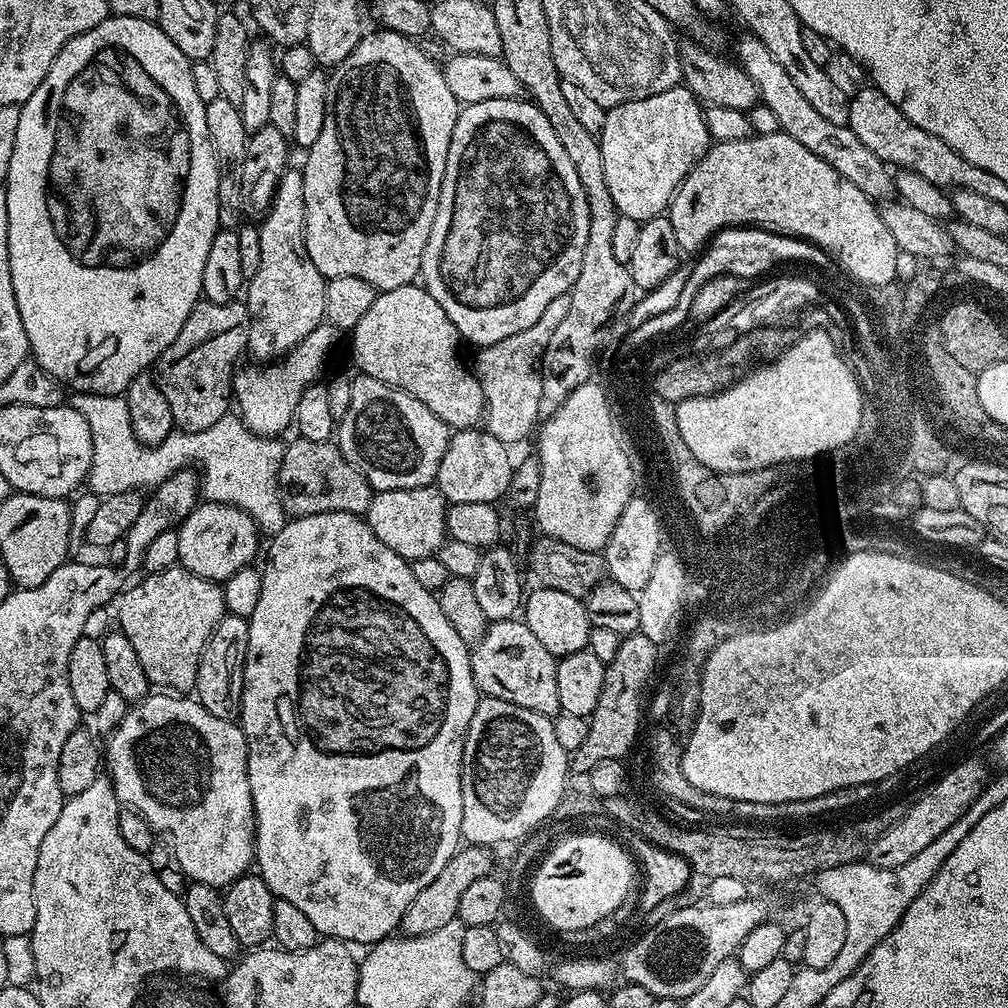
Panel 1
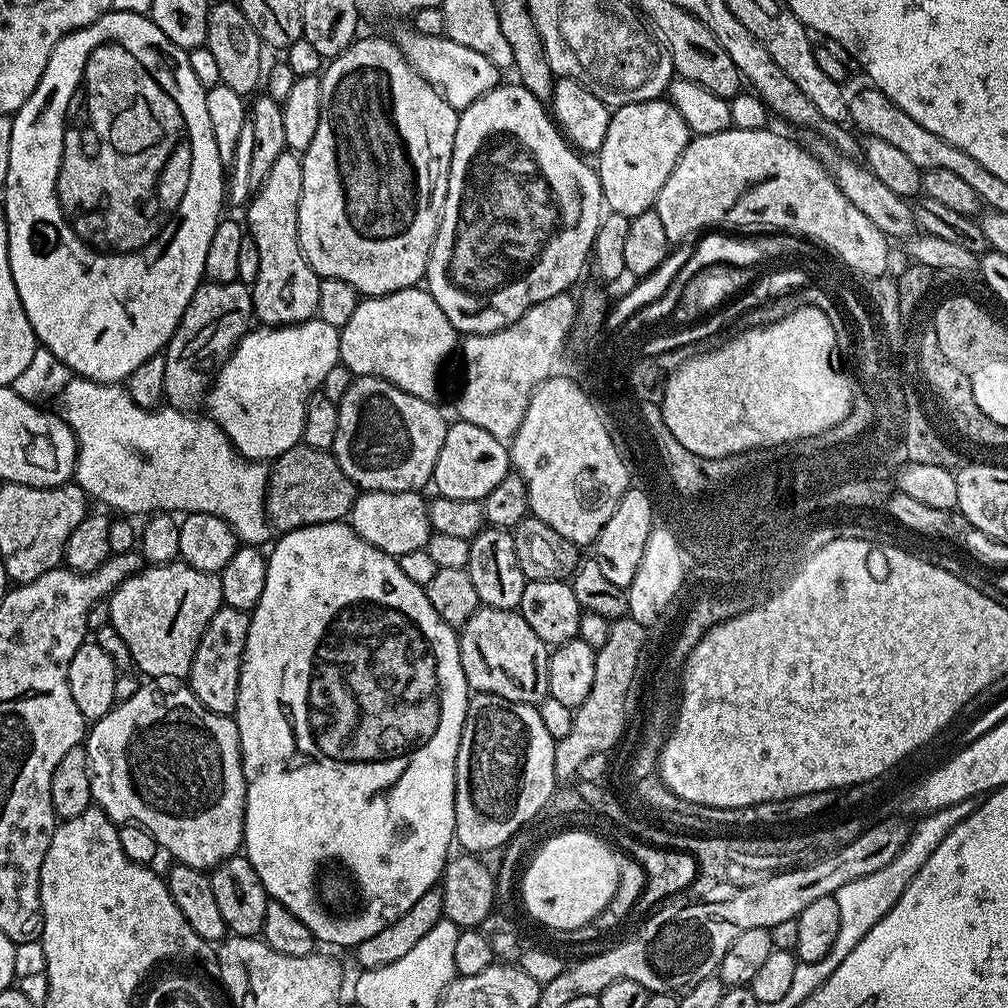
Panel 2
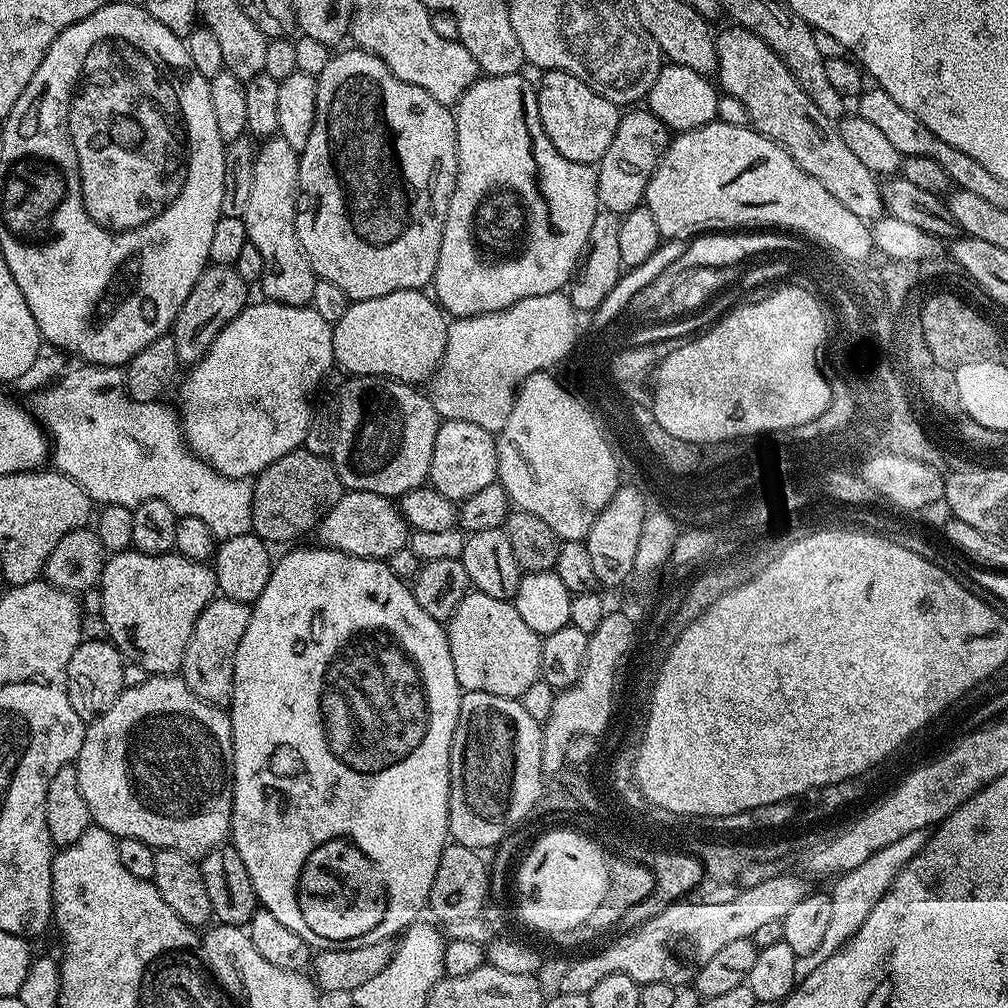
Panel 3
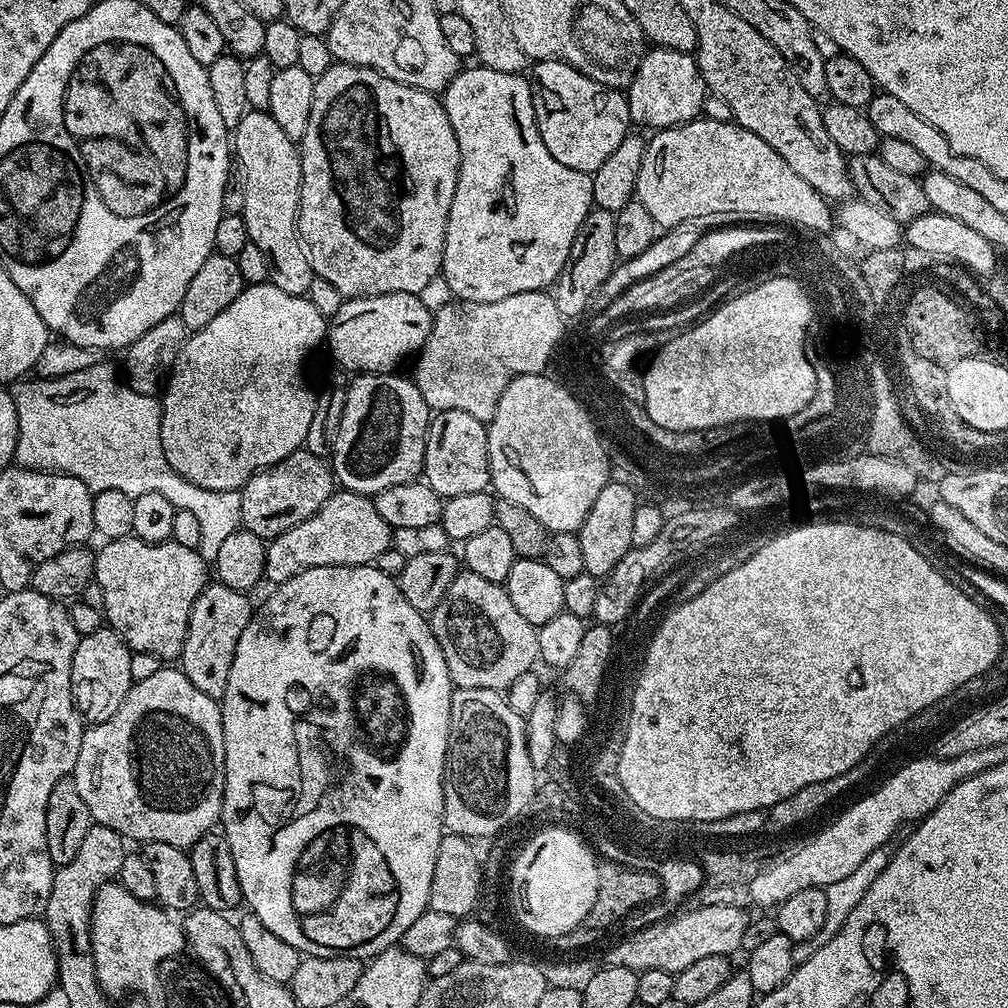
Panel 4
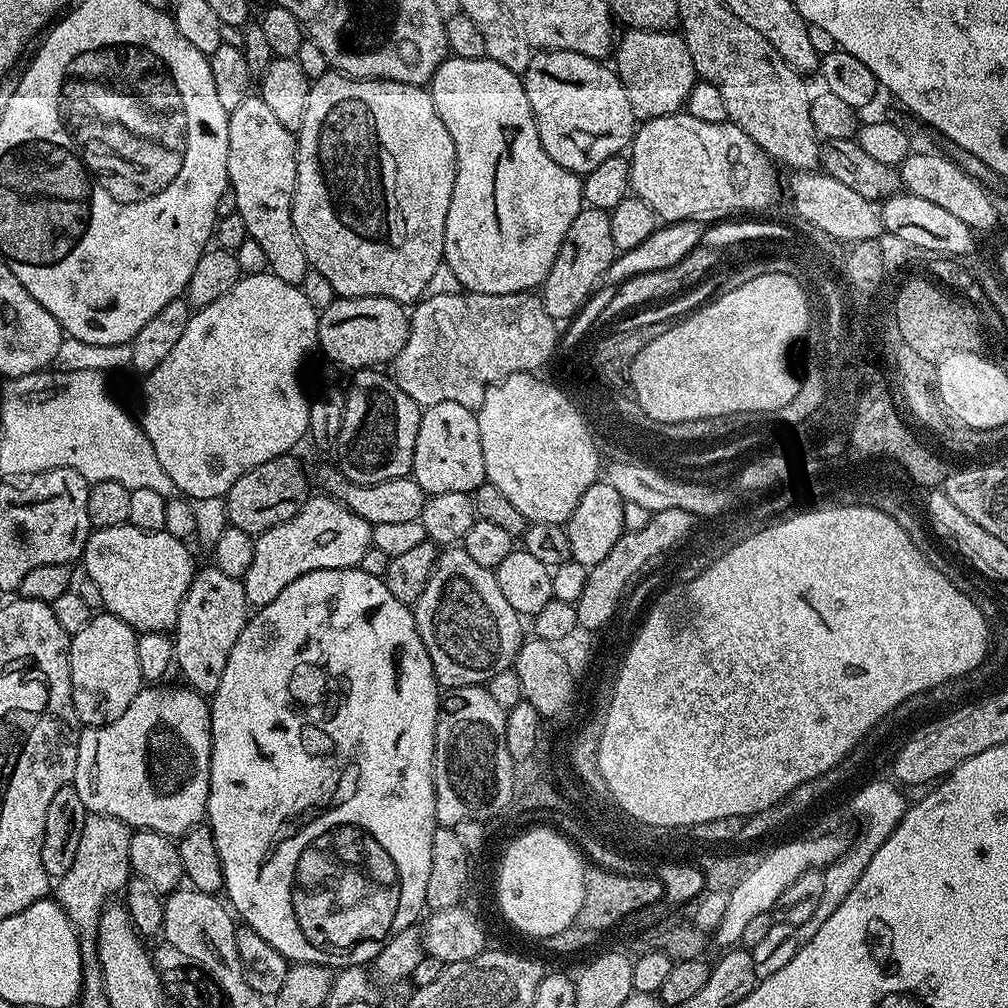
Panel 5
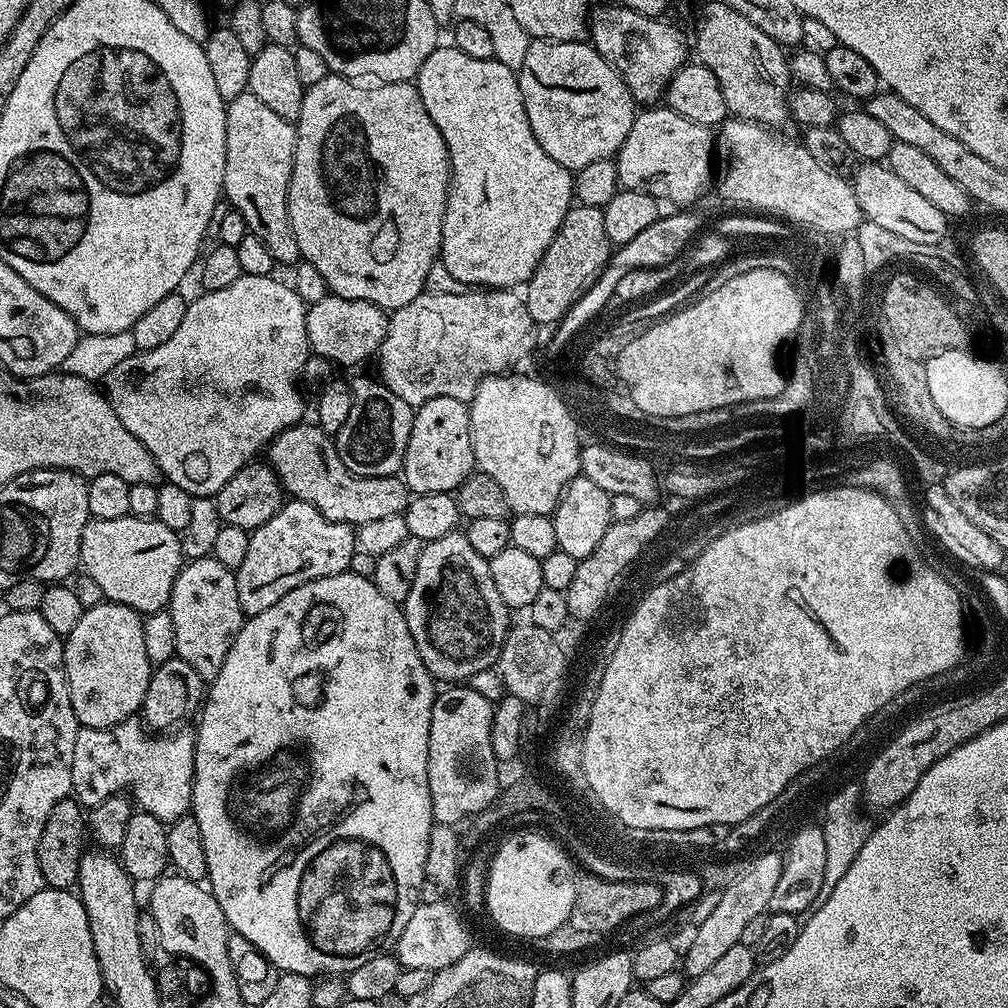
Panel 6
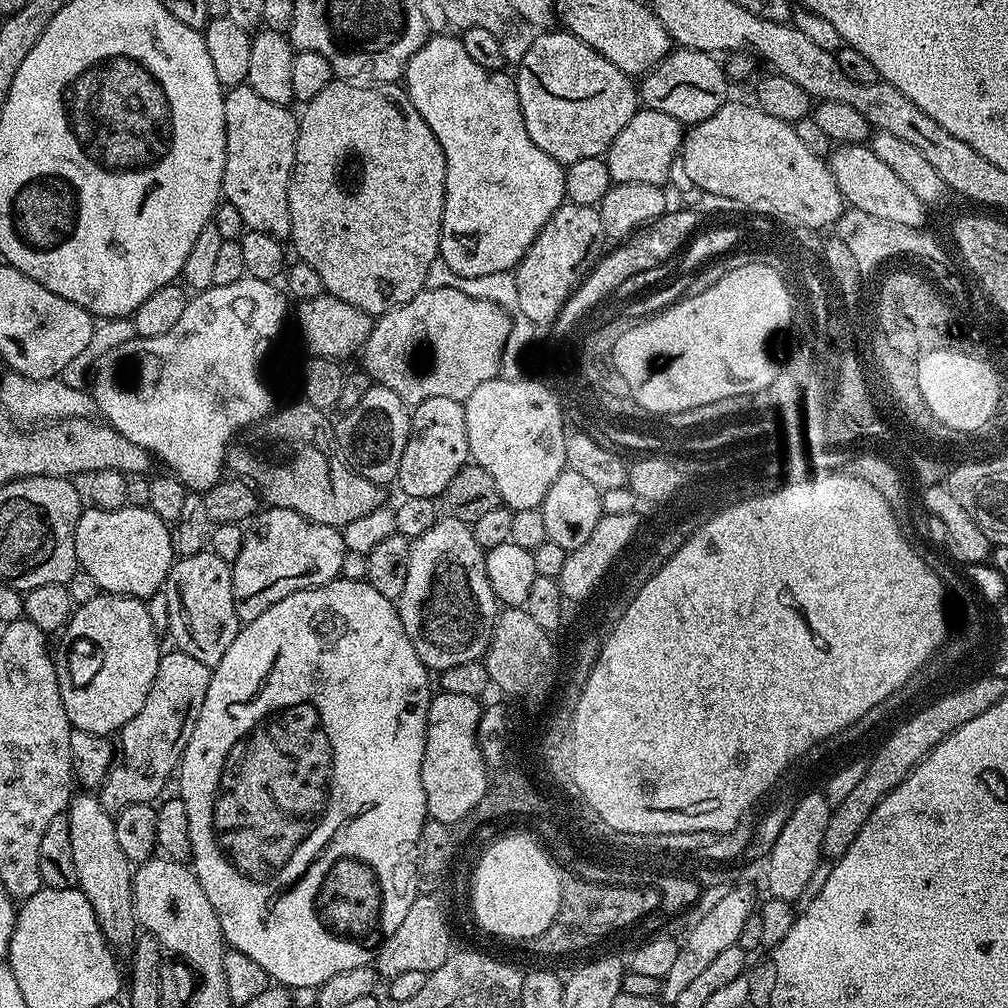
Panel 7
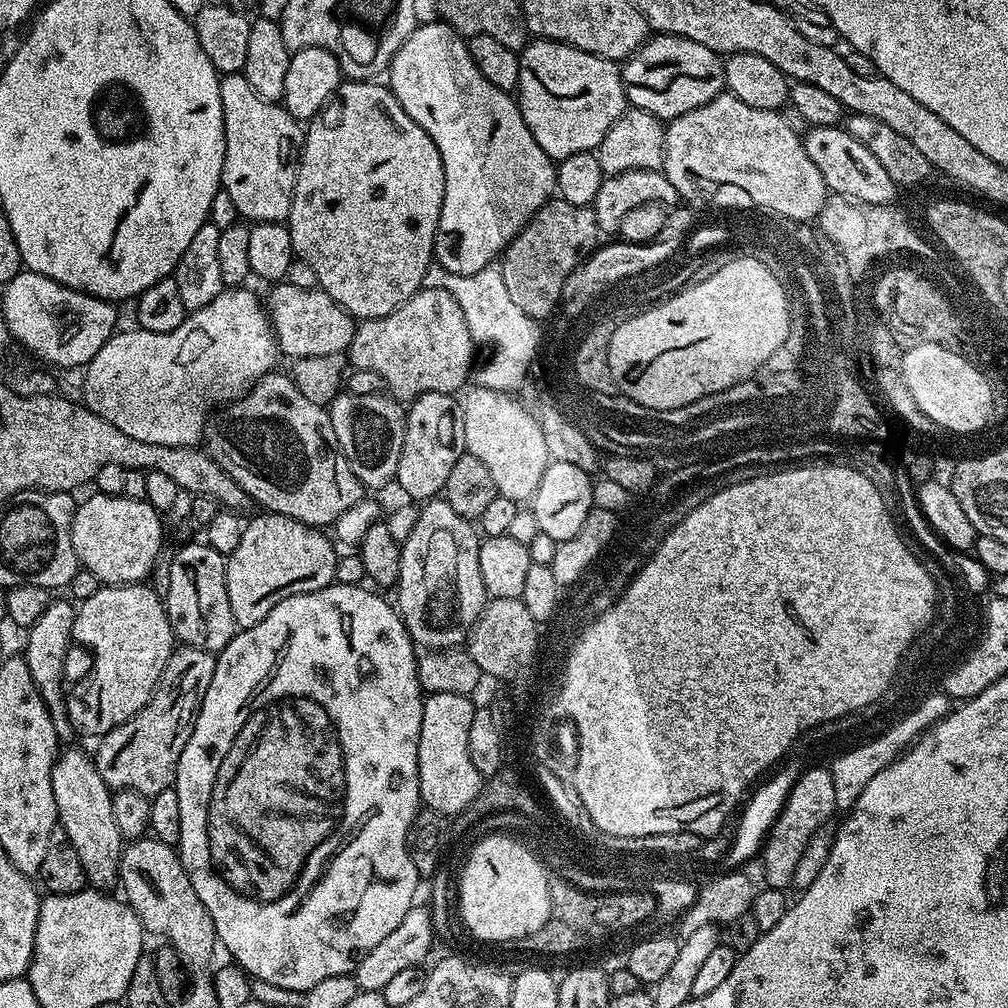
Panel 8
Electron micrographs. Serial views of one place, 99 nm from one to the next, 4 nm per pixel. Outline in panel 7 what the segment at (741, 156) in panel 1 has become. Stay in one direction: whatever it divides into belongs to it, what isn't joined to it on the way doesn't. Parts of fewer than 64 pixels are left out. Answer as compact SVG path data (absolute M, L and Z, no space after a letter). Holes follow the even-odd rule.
M644 106L622 126L618 138L606 153L610 178L613 184L626 182L646 182L663 185L669 179L672 163L682 147L682 124L670 114Z

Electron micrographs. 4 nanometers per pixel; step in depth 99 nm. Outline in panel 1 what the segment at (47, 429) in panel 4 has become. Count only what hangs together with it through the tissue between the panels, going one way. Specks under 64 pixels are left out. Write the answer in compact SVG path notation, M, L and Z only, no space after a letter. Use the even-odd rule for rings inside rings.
M81 392L71 397L70 404L82 414L82 418L86 418L86 426L90 426L94 454L86 484L92 487L89 489L95 495L103 498L144 488L155 490L174 473L191 469L192 463L196 463L205 501L233 504L238 510L248 512L265 537L271 538L283 530L286 513L281 500L279 474L285 445L271 440L268 434L251 432L239 415L223 416L207 430L174 430L162 444L150 446L141 444L134 434L128 401L123 395Z

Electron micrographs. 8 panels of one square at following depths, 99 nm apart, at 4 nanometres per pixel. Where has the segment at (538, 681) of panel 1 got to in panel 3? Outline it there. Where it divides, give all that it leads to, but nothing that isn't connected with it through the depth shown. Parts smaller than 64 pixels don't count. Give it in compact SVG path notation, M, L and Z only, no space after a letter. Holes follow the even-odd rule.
M469 591L446 621L446 631L450 658L454 658L454 674L464 692L518 698L540 679L542 638L526 626L513 601Z

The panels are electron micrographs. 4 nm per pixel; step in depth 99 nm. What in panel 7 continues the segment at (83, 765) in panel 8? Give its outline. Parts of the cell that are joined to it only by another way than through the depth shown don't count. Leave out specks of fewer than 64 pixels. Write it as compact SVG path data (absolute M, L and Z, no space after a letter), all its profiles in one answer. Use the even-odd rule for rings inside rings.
M80 795L69 804L66 813L70 822L70 846L74 850L74 866L78 866L78 887L86 894L98 918L98 926L109 944L116 950L128 950L138 935L138 921L132 901L134 868L120 849L113 813L107 812L95 795Z

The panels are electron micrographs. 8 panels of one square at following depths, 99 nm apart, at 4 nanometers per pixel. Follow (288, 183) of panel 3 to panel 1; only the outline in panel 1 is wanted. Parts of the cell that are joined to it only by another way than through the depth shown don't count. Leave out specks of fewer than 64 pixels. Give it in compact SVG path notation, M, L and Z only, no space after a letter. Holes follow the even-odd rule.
M289 167L282 174L274 202L258 227L262 238L262 266L258 266L258 274L251 276L246 284L250 318L247 351L253 352L262 360L260 362L276 362L298 347L318 325L325 323L326 278L318 266L310 262L310 254L306 250L304 173L299 167Z

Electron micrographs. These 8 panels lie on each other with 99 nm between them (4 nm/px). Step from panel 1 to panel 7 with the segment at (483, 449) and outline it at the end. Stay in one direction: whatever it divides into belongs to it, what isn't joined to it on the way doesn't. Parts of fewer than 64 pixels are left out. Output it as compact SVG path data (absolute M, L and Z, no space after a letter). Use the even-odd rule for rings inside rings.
M426 398L426 402L411 409L410 415L410 434L406 450L402 450L395 483L400 484L404 496L443 497L446 486L450 486L450 478L454 478L454 474L470 460L464 405L454 398Z

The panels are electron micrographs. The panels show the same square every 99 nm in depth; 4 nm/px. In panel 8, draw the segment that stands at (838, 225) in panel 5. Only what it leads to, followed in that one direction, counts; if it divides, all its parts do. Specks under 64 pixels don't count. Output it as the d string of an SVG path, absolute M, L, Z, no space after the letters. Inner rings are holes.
M721 94L710 102L706 102L700 109L690 110L667 121L664 129L664 166L663 173L666 178L676 178L678 160L684 166L684 172L692 178L684 180L678 194L684 202L702 202L709 200L716 202L716 194L720 190L734 188L740 202L744 202L744 210L761 208L764 212L773 212L776 218L816 220L822 206L829 198L829 190L822 174L818 174L818 166L810 162L810 154L806 154L802 136L794 133L782 122L779 112L758 110L754 106L746 106L737 96Z

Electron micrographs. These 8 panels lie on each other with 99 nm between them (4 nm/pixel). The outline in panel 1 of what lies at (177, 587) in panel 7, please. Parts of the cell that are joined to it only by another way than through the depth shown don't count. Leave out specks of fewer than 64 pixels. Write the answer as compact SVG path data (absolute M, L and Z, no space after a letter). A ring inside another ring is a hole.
M226 614L218 622L208 644L204 647L202 658L198 662L198 674L194 689L195 699L214 718L235 721L242 706L242 690L244 689L244 667L246 666L246 650L248 649L248 621L242 616Z

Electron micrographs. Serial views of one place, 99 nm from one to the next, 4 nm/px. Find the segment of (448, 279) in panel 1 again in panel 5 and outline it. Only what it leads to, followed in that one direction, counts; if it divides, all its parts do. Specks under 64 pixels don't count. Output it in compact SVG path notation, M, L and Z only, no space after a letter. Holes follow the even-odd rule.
M449 55L438 66L430 81L430 91L434 110L438 110L438 118L450 130L450 138L454 138L456 151L456 177L454 178L454 194L450 198L450 210L446 214L446 238L444 239L444 263L454 272L454 277L461 289L482 294L514 294L515 292L532 292L544 283L546 274L550 274L550 266L554 266L554 258L558 258L558 250L562 246L562 238L566 238L566 230L570 230L570 222L578 218L584 204L584 185L581 177L575 172L566 170L546 154L542 142L538 138L536 119L530 110L530 102L526 98L524 81L517 73L506 70L506 66L498 66L498 62L490 59L458 58Z

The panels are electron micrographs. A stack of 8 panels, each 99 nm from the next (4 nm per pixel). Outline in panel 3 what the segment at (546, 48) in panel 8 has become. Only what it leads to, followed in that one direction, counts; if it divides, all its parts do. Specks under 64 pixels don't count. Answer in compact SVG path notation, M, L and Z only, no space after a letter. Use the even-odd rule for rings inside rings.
M548 70L541 76L544 77L540 84L538 80L536 88L538 114L550 142L554 142L554 150L558 150L562 158L570 158L570 162L599 165L606 150L610 150L610 142L614 142L614 130L618 130L621 109L602 98L602 94L594 94L586 82L570 74Z

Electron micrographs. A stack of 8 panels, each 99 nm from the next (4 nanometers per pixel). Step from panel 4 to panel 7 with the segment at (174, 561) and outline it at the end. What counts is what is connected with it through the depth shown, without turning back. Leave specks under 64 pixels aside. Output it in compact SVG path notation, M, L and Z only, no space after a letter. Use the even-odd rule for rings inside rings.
M127 506L116 510L85 507L74 530L74 554L77 565L94 578L101 593L133 596L143 601L163 589L174 563L169 525L149 507Z

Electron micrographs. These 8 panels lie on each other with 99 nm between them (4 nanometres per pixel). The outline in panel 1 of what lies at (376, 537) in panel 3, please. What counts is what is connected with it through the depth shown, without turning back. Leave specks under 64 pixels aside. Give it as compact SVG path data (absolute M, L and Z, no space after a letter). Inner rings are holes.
M399 488L376 492L366 513L370 530L378 534L381 542L386 542L390 550L409 562L439 553L444 541L448 539L446 514L449 503L439 488Z

